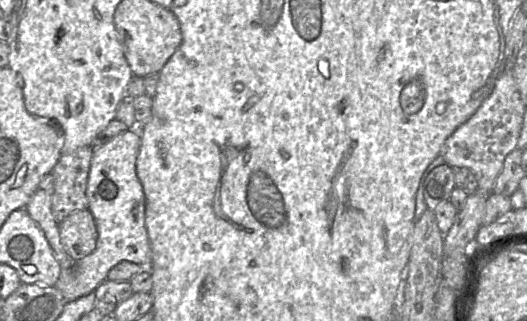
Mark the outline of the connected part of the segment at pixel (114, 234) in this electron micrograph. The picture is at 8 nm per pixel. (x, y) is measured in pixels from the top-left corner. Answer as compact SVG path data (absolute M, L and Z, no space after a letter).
M128 129L108 142L93 148L87 197L88 210L92 213L96 222L98 239L96 248L91 254L75 261L71 267L61 269L60 276L54 287L62 293L67 303L95 291L103 281L107 280L108 272L122 261L129 261L142 267L148 267L151 262L152 254L145 226L145 194L136 169L140 144L141 138L138 130Z

